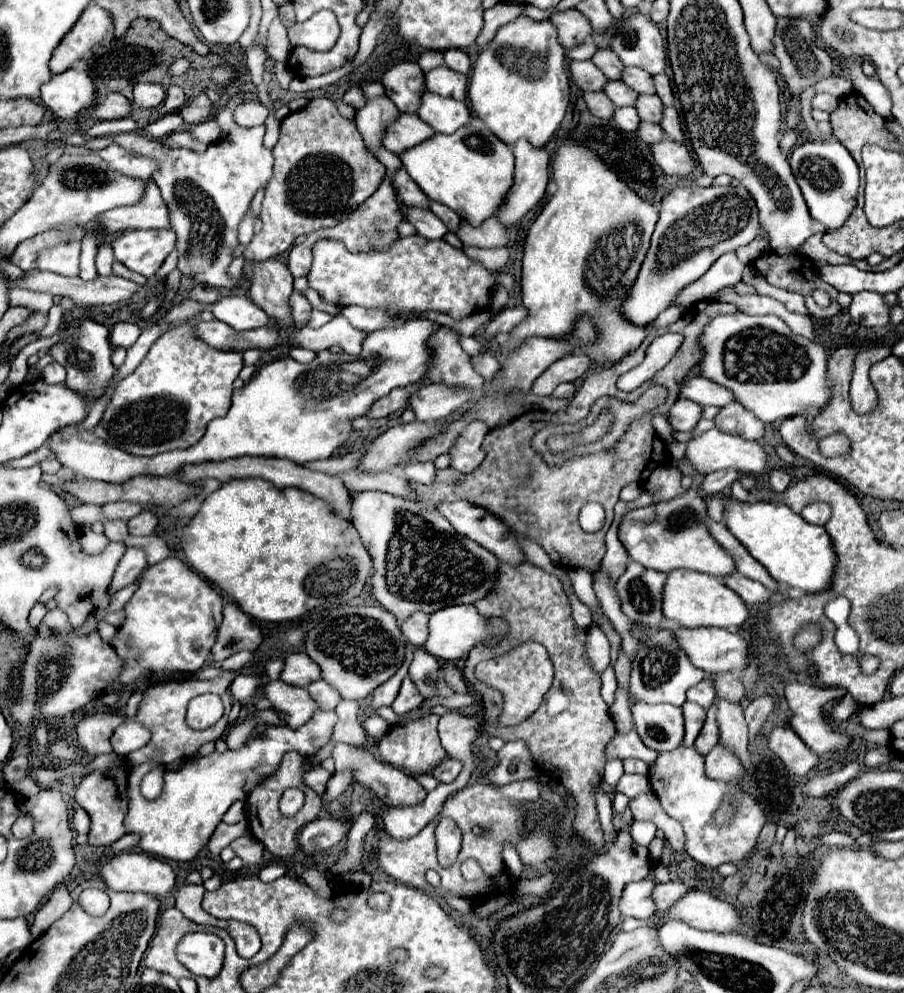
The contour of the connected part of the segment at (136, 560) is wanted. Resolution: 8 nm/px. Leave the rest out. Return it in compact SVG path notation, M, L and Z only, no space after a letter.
M127 547L125 555L121 557L115 575L113 575L113 593L127 587L129 583L133 583L135 579L139 579L139 575L145 571L147 567L147 555L141 547Z

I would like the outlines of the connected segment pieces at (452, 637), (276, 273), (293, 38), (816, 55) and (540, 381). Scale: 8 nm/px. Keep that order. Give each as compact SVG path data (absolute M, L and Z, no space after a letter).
M451 605L451 607L443 607L435 613L431 613L429 621L427 621L427 629L429 629L429 637L423 643L423 649L439 659L459 659L463 655L467 655L477 643L489 639L491 635L501 637L507 631L507 623L503 619L491 619L485 621L477 609L473 605Z
M265 259L253 263L251 275L251 299L273 319L277 319L283 327L293 323L289 315L289 295L293 291L293 277L289 269L279 259Z
M319 11L311 19L307 19L303 23L295 23L289 29L287 37L289 37L289 41L291 41L293 47L301 45L301 47L307 47L311 51L329 51L335 45L337 37L339 37L339 23L337 23L337 19L335 19L335 15L331 11Z
M779 17L777 19L777 31L775 31L775 43L773 43L773 55L779 59L781 69L779 73L785 77L789 89L793 95L801 95L801 91L807 85L817 83L823 77L833 75L833 61L827 51L813 47L813 35L811 35L811 21L807 17Z
M583 353L567 355L565 359L559 359L553 365L549 365L549 369L545 369L543 375L535 379L535 383L531 387L531 393L535 393L535 395L551 395L553 389L559 383L579 379L589 367L591 367L591 359L587 355L583 355Z

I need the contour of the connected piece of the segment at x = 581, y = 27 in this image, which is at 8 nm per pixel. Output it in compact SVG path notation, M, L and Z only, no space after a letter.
M565 9L565 11L557 11L555 15L549 17L549 21L555 25L557 29L557 41L569 49L581 41L585 41L591 35L591 25L589 21L577 11L577 9Z

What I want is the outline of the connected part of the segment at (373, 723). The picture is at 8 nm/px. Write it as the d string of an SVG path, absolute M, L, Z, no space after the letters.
M379 715L367 717L367 719L363 721L363 727L365 727L367 735L369 735L371 739L375 739L375 741L379 741L379 739L389 731L389 723L387 723L383 717L379 717Z

